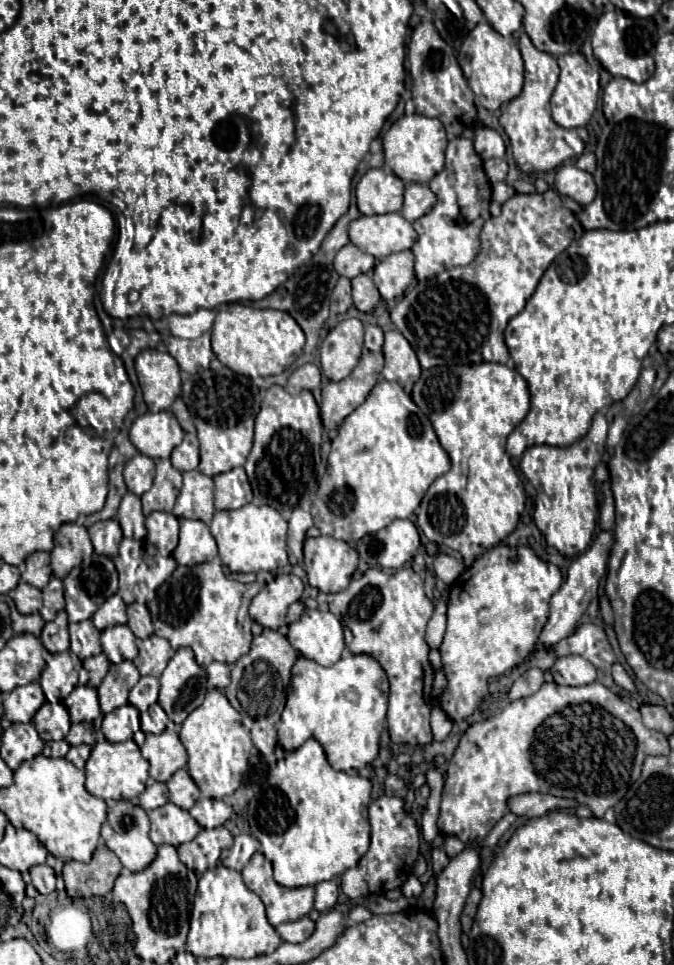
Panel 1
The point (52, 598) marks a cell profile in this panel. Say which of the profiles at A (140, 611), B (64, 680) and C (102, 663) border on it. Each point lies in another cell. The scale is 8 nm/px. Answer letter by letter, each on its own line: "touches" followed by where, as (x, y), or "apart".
A: apart
B: apart
C: apart

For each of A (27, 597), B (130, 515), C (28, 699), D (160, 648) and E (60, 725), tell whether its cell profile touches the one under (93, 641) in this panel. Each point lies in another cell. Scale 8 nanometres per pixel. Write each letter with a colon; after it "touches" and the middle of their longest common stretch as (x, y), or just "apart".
A: apart
B: apart
C: apart
D: apart
E: apart

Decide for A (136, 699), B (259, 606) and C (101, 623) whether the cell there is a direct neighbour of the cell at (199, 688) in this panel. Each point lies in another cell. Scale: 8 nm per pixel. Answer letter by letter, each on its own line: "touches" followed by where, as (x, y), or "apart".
A: touches (159, 689)
B: apart
C: apart

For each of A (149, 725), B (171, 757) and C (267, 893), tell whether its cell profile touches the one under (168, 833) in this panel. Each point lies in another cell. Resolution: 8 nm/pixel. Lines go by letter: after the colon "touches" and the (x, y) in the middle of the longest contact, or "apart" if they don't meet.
A: apart
B: apart
C: apart

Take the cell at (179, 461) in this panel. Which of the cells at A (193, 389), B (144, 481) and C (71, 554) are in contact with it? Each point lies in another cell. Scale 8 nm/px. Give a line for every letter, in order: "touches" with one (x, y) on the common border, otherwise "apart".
A: touches (199, 448)
B: apart
C: apart

